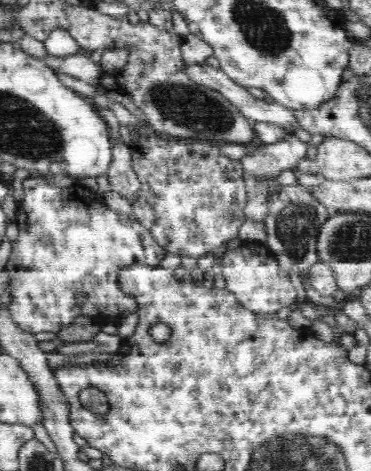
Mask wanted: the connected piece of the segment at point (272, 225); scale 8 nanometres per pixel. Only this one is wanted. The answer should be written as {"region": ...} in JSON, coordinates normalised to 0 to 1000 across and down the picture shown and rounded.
{"region":[[[803,393],[757,395],[733,406],[722,429],[725,446],[717,465],[720,510],[717,520],[739,539],[774,539],[779,548],[795,552],[801,569],[811,577],[819,609],[825,611],[827,641],[836,645],[868,645],[871,650],[903,658],[916,654],[895,626],[868,631],[844,616],[827,601],[827,577],[852,556],[860,556],[854,541],[854,501],[865,478],[884,465],[881,444],[841,418],[827,397]]]}

